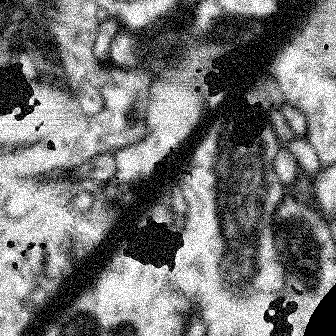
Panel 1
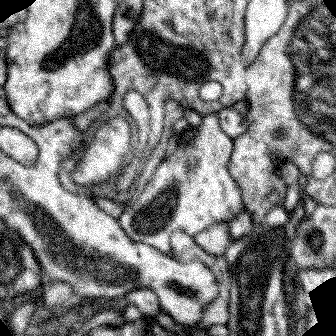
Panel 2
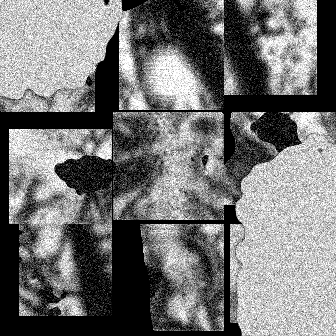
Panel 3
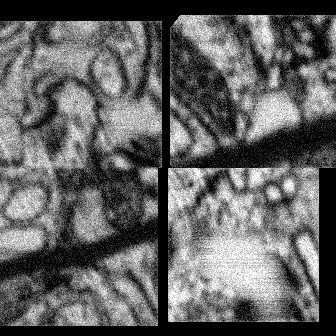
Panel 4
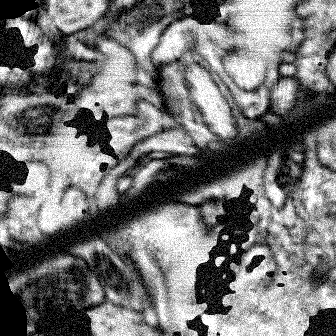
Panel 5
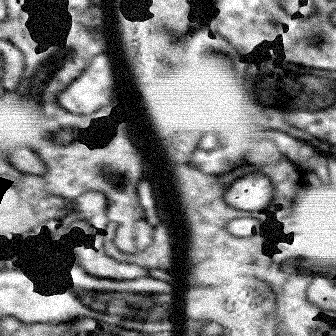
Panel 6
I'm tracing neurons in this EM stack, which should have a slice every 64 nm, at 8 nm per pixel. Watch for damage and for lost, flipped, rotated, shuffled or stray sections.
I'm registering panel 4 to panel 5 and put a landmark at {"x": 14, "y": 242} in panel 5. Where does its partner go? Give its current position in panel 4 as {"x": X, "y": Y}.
{"x": 321, "y": 41}

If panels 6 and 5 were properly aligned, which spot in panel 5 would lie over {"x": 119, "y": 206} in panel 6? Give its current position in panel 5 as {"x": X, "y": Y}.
{"x": 207, "y": 135}

